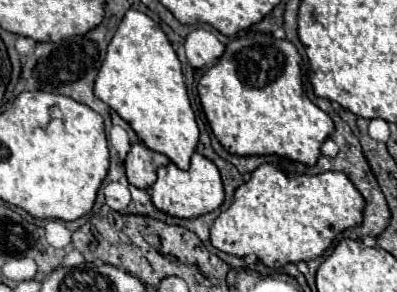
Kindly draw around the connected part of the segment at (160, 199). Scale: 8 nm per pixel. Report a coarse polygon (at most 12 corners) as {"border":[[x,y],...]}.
{"border":[[194,152],[190,170],[158,168],[154,206],[196,218],[224,202],[216,164]]}

